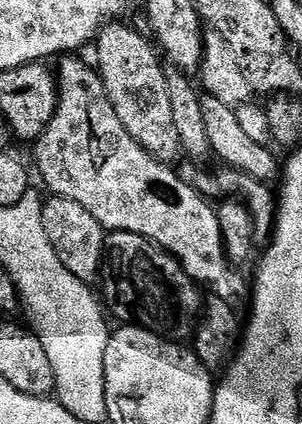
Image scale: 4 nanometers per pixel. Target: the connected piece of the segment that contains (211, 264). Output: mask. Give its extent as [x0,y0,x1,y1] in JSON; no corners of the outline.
[34,57,250,308]

